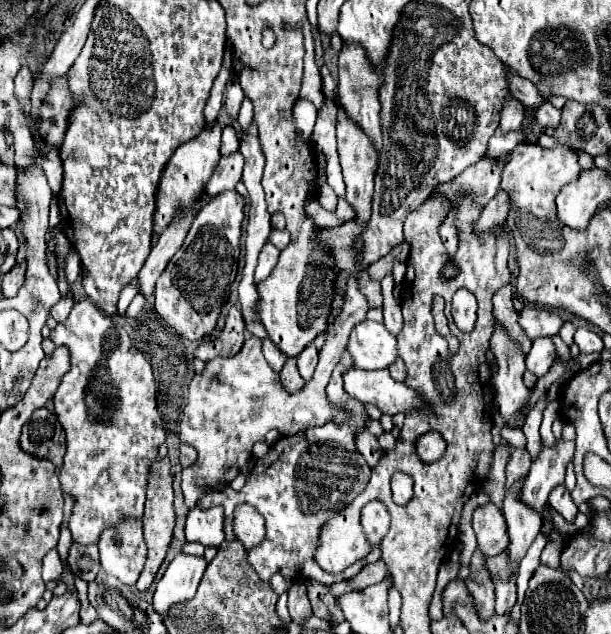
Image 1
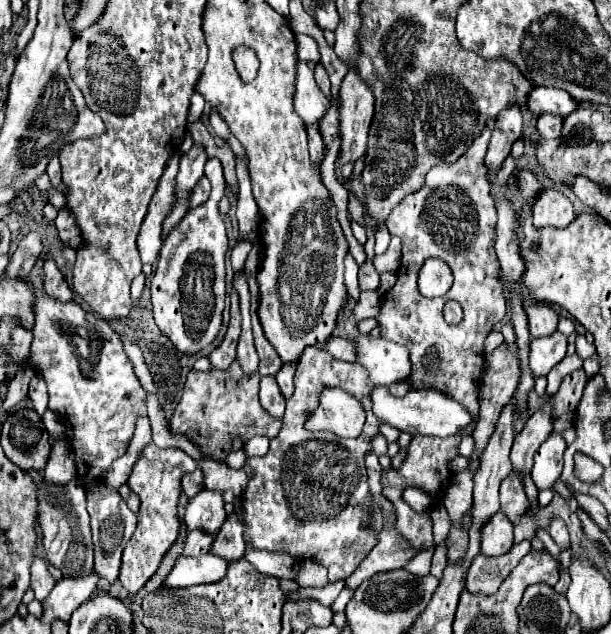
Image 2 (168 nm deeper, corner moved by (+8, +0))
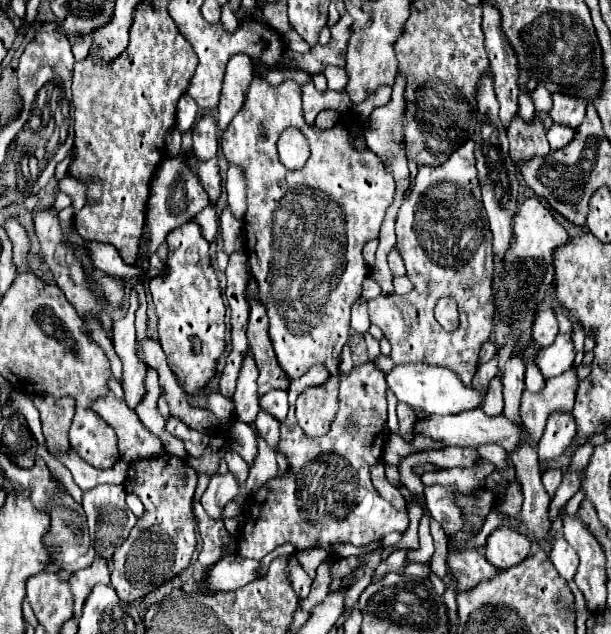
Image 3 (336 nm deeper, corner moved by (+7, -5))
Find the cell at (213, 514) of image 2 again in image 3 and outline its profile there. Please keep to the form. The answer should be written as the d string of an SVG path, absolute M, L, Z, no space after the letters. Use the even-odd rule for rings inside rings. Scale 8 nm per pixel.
M214 474L210 478L210 484L206 488L206 492L202 494L202 506L208 512L208 516L212 518L220 518L222 508L226 506L226 502L234 500L238 494L238 482L234 478L234 474Z

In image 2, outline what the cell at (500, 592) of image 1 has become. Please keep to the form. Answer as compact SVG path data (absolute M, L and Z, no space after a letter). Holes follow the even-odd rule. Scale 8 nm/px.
M525 539L519 545L513 545L513 549L499 557L487 557L477 555L469 567L467 573L467 589L471 593L481 595L495 595L495 591L501 587L503 579L513 571L513 567L531 551L531 541Z

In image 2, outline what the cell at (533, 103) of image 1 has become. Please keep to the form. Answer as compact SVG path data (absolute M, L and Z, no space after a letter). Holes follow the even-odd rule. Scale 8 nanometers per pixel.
M533 87L527 99L527 107L535 113L567 117L577 107L577 103L573 105L573 99L567 95L567 91L559 91L555 87Z

